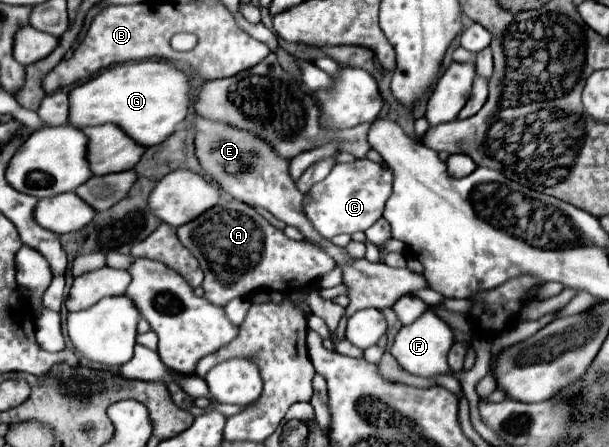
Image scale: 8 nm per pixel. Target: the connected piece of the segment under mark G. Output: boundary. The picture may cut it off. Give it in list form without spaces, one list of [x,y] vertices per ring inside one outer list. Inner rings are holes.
[[[128,62],[116,64],[70,90],[68,124],[76,128],[114,124],[136,144],[156,146],[184,120],[188,104],[190,86],[184,72],[172,68],[168,62]]]

